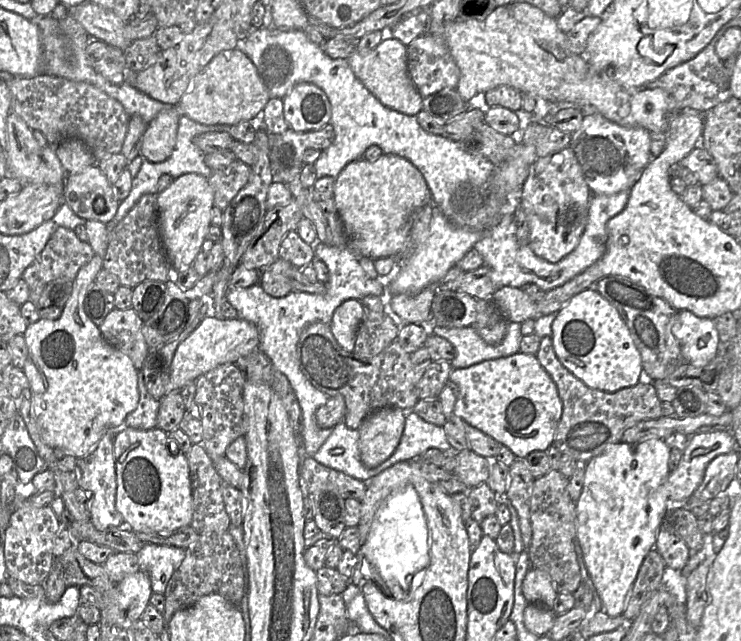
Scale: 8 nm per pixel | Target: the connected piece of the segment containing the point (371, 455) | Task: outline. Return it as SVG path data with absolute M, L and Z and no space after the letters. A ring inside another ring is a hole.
M385 407L363 420L358 432L360 458L364 465L376 467L395 452L408 411L398 407Z

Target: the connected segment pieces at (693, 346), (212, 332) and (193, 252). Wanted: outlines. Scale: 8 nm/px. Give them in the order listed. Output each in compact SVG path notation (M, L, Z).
M686 310L676 312L671 331L680 344L683 360L694 367L702 367L711 361L722 344L712 319L701 318Z
M204 317L196 329L177 347L171 364L166 393L181 390L189 382L196 381L200 376L220 365L236 364L240 358L257 350L259 341L259 330L251 322L238 318L217 320L213 317Z
M189 173L184 174L172 182L163 192L157 194L158 226L167 258L175 272L191 268L192 262L201 251L207 232L211 226L211 211L213 208L213 192L206 177Z

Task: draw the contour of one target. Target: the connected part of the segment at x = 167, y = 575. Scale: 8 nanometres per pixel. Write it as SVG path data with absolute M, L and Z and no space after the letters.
M145 543L136 556L140 571L150 578L152 591L163 594L173 573L183 562L186 549Z

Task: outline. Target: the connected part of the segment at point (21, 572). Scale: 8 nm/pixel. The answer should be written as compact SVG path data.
M28 501L20 502L10 516L3 538L8 574L26 584L41 583L53 567L54 540L61 528L62 524L50 506L38 507Z

